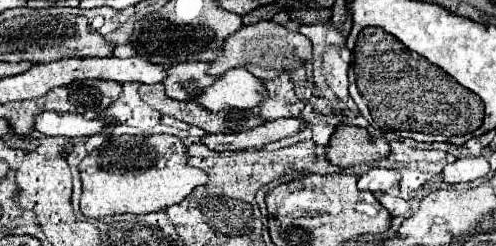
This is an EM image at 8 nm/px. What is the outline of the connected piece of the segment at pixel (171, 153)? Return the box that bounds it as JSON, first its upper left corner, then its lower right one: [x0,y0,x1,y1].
[79,136,207,218]

